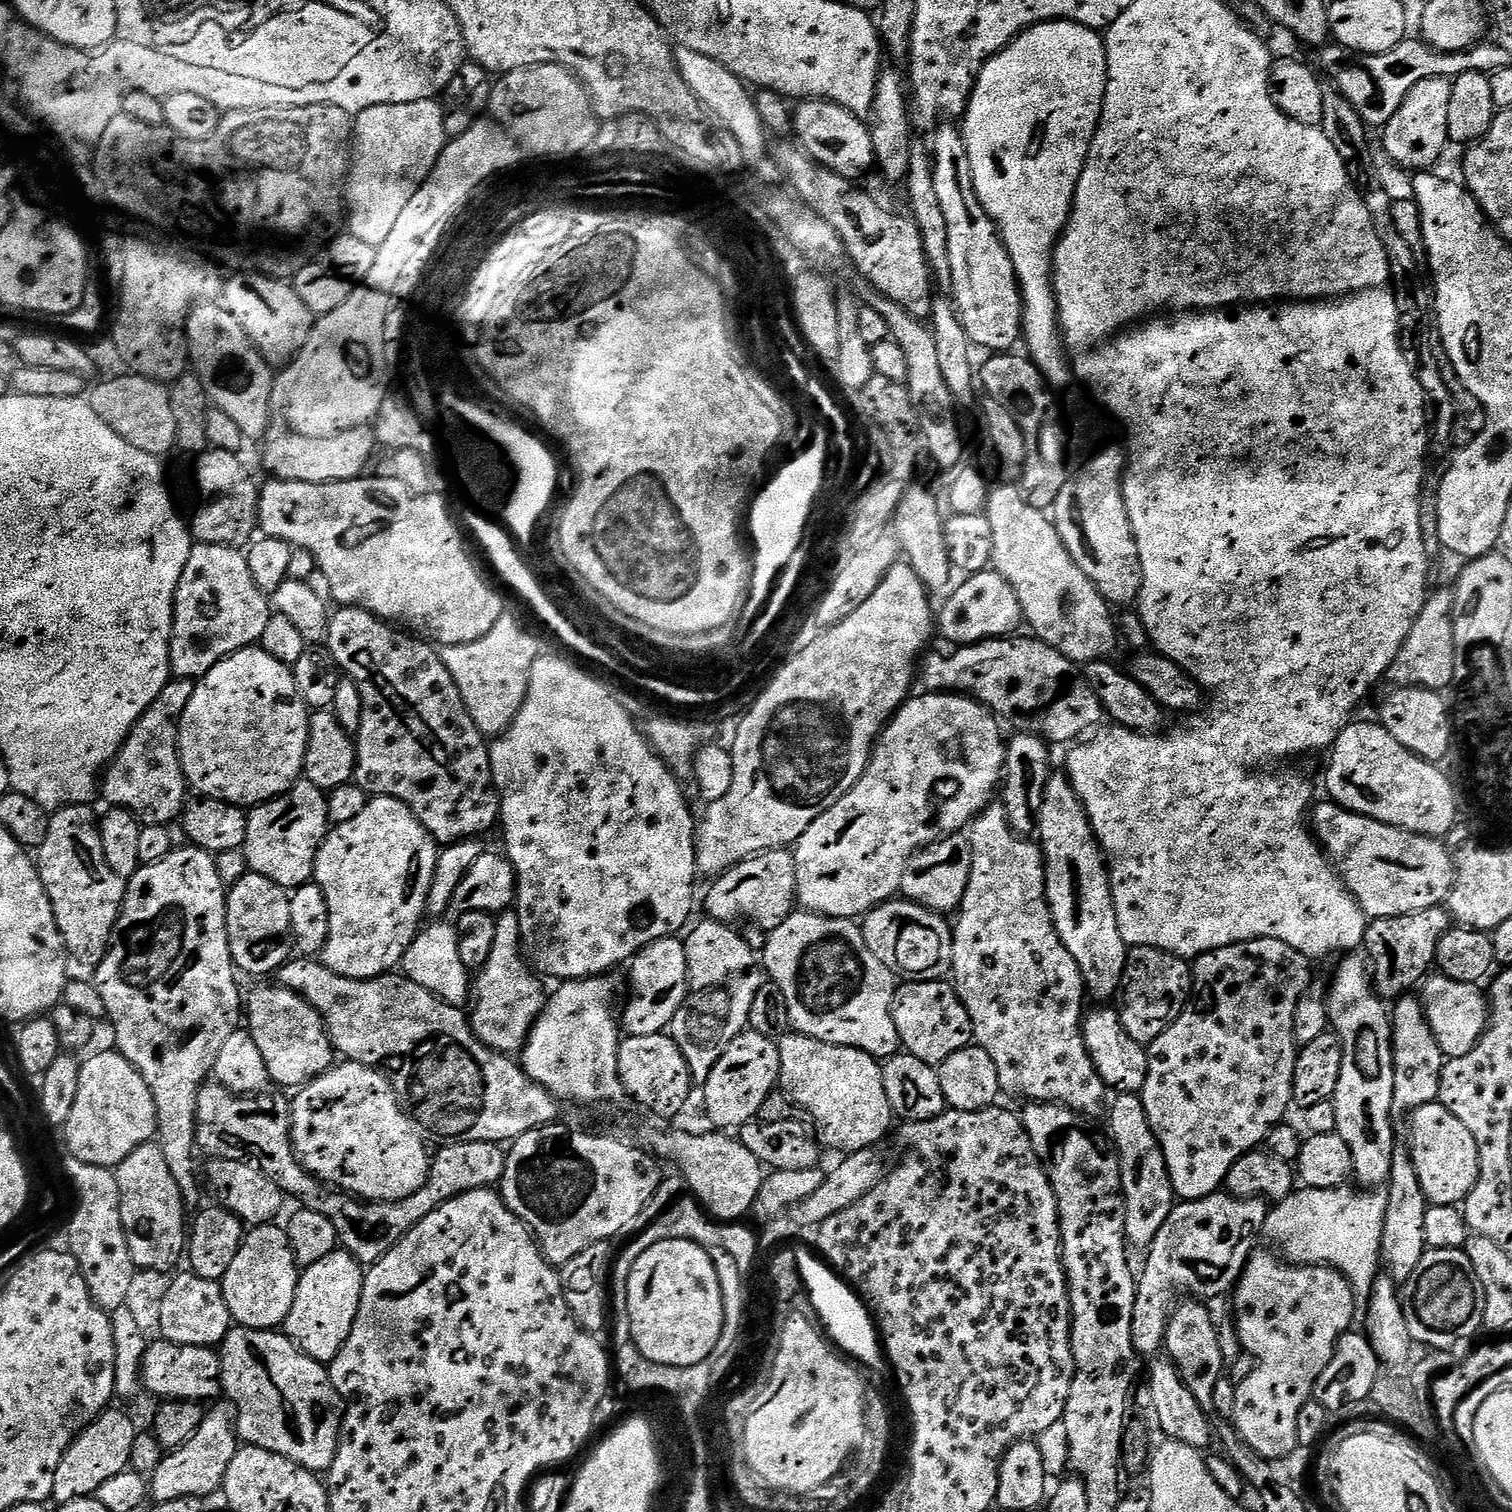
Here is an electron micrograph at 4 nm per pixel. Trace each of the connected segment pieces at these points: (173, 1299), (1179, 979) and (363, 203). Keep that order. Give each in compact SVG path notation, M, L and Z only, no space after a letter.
M185 1270L181 1276L171 1277L172 1285L160 1300L160 1332L165 1340L182 1346L211 1348L223 1345L234 1327L230 1306L226 1306L224 1289L217 1281L198 1278L196 1273Z
M1132 948L1124 971L1124 986L1118 996L1122 1026L1135 1042L1150 1045L1182 1014L1192 995L1192 969L1183 956L1157 948Z
M439 99L370 106L355 113L352 159L346 181L346 204L349 209L372 208L370 239L373 244L379 246L382 242L386 242L403 208L410 203L410 198L414 198L414 194L434 170L448 139L448 132L444 128L444 105Z

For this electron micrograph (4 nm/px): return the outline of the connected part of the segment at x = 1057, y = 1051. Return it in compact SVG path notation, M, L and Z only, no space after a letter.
M1000 802L989 803L988 807L984 808L980 815L972 821L967 835L970 838L970 846L972 847L970 882L966 886L966 894L962 898L958 915L955 917L957 920L954 920L952 929L952 970L950 976L954 981L958 998L963 1002L970 1014L975 1043L984 1048L986 1054L990 1054L990 1058L994 1058L994 1066L998 1070L998 1082L1007 1095L1009 1092L1012 1096L1025 1096L1023 1098L1025 1101L1037 1104L1064 1104L1082 1116L1096 1118L1096 1115L1100 1111L1101 1115L1106 1108L1106 1100L1104 1104L1106 1085L1103 1078L1100 1077L1100 1072L1095 1068L1095 1063L1087 1050L1087 1042L1084 1040L1084 1020L1086 1015L1086 1007L1084 1008L1084 1000L1086 1001L1084 979L1078 962L1074 962L1074 954L1070 954L1070 950L1062 942L1062 938L1052 921L1052 910L1048 905L1043 851L1039 843L1019 836L1013 830L1003 803Z

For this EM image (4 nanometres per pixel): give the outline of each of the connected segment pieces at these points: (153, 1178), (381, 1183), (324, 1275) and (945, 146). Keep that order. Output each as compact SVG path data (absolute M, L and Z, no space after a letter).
M149 1142L138 1146L114 1171L121 1194L122 1224L134 1264L143 1271L171 1273L186 1252L186 1205L174 1174L170 1174L166 1154L159 1143Z
M337 1063L328 1072L301 1087L295 1093L296 1100L294 1096L291 1101L293 1143L304 1168L325 1185L333 1184L333 1189L365 1202L410 1198L410 1194L422 1190L422 1186L428 1183L430 1171L430 1151L424 1145L425 1137L406 1111L393 1081L380 1071L379 1067L371 1064Z
M343 1250L326 1254L322 1262L314 1262L314 1266L303 1269L294 1306L282 1325L283 1335L310 1358L325 1366L331 1365L356 1321L365 1275L360 1261Z
M944 122L944 125L930 137L930 149L933 158L933 178L935 193L938 194L939 205L942 206L944 218L946 218L947 241L949 242L949 256L951 275L953 278L953 290L950 295L959 314L961 324L965 328L971 343L978 349L989 348L992 354L1008 354L1012 348L1022 340L1024 326L1024 299L1020 293L1020 283L1014 270L1014 262L1006 250L1004 240L1000 237L1000 231L996 229L996 223L986 214L982 202L978 202L978 194L974 190L974 174L970 170L970 154L964 141L963 131L956 128L952 122Z

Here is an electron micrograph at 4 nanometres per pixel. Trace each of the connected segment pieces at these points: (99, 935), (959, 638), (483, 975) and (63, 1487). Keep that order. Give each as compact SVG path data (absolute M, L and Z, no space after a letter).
M92 804L55 809L48 821L46 842L42 842L34 860L69 957L89 966L100 964L108 952L126 887L125 877L114 874L110 862L106 862L106 854L102 854L102 834L94 809Z
M983 570L962 580L960 585L957 583L947 593L948 601L941 608L939 605L939 635L941 632L952 646L981 644L983 640L1011 637L1015 633L1012 631L1022 624L1022 613L1018 594L1014 594L1004 575L995 570Z
M515 911L499 913L496 922L497 933L489 960L474 976L474 987L470 992L470 1019L476 1036L487 1048L516 1054L523 1049L536 1020L544 1012L546 991L540 985L541 977L530 967L522 951L520 923Z
M105 1410L72 1441L62 1462L58 1464L58 1474L54 1474L52 1500L57 1505L65 1504L79 1496L95 1494L106 1482L118 1478L129 1471L128 1463L134 1450L134 1438L138 1425L124 1412Z

